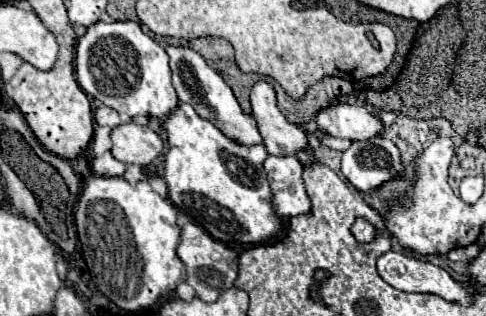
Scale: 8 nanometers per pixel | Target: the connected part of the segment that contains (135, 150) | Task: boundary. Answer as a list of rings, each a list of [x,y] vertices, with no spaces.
[[[134,121],[122,123],[112,131],[112,155],[122,163],[134,163],[140,167],[150,165],[164,149],[164,141],[150,127],[142,127]]]

